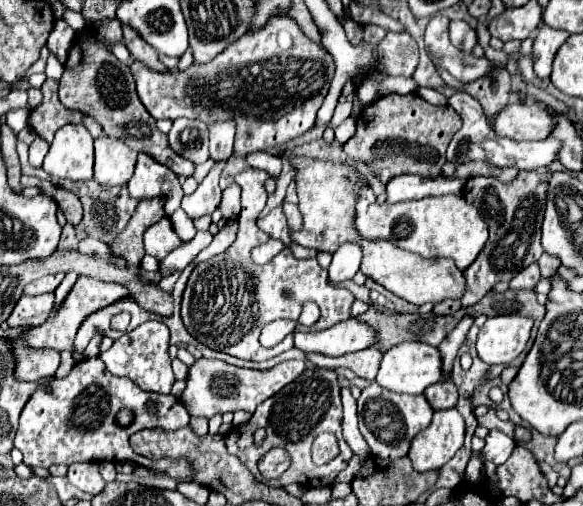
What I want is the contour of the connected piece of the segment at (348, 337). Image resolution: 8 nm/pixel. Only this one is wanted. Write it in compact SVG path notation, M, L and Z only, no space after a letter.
M355 317L341 321L333 329L319 333L295 333L295 347L305 353L321 353L329 357L339 357L343 353L361 351L375 345L375 333L371 327L363 325Z

